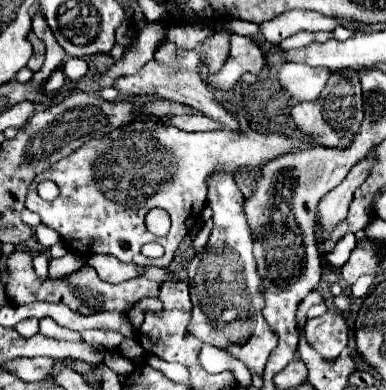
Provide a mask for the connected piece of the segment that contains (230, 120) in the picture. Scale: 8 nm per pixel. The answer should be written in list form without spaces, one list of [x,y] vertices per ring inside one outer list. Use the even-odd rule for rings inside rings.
[[[198,22],[174,24],[168,29],[166,35],[166,38],[176,45],[176,55],[169,66],[163,66],[161,62],[157,62],[153,58],[145,66],[141,66],[135,74],[119,76],[115,80],[115,88],[121,90],[121,92],[125,92],[125,94],[135,94],[135,96],[155,96],[157,94],[159,98],[167,98],[167,100],[173,100],[173,102],[189,104],[193,108],[199,108],[205,116],[217,120],[223,128],[227,128],[227,130],[239,130],[237,120],[215,100],[213,92],[201,82],[201,78],[197,74],[197,66],[199,66],[197,46],[201,46],[207,40],[209,34],[213,34],[213,28],[209,28],[206,24],[199,24]]]

